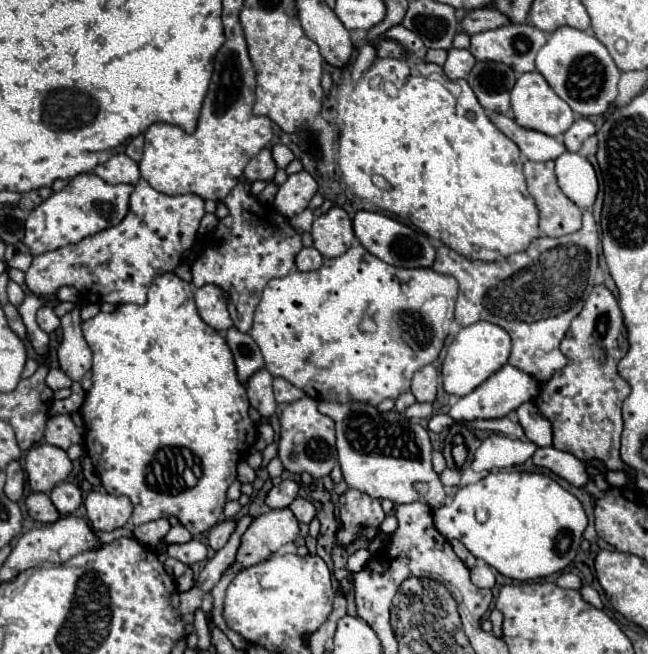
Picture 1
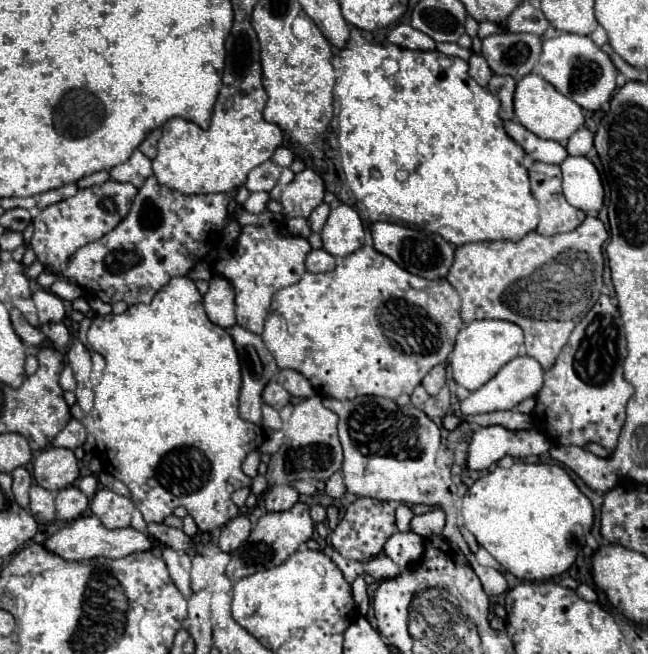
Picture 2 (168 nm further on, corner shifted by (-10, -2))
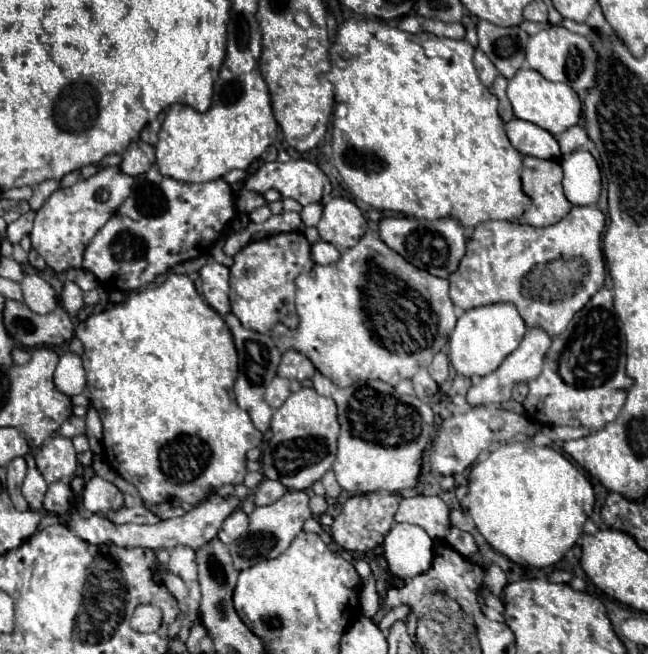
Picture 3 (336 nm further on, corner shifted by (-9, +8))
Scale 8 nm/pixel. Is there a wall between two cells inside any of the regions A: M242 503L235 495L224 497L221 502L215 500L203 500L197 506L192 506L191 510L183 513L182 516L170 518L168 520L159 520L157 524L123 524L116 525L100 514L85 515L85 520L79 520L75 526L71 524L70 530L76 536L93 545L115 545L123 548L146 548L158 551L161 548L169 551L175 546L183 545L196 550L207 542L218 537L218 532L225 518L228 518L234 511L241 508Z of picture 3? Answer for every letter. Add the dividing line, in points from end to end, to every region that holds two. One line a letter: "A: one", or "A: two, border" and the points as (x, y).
A: one

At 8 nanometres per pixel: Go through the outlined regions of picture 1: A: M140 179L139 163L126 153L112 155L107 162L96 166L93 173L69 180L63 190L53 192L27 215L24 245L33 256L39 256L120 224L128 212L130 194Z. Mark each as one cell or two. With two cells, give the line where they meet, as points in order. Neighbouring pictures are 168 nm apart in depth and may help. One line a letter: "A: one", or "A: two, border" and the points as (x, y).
A: two, border (93, 172), (109, 183), (124, 182), (133, 185)

